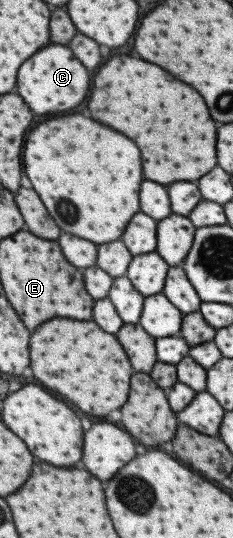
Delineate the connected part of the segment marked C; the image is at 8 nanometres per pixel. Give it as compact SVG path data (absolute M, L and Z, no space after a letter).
M46 46L32 54L16 74L16 94L28 104L34 114L50 114L50 112L64 112L78 106L88 92L90 76L86 68L72 56L66 46Z

